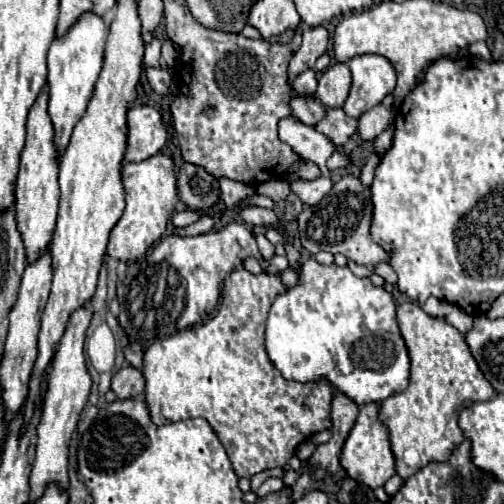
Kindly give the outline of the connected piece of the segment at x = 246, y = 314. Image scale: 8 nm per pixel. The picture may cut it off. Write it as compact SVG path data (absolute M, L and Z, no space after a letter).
M236 268L228 282L224 284L224 290L222 290L222 304L218 308L218 314L208 320L206 324L196 324L192 328L186 328L182 332L176 332L174 336L168 336L168 338L162 338L162 340L156 340L146 352L144 352L144 368L142 368L142 374L144 374L144 380L146 380L146 388L144 388L144 398L146 398L146 404L148 404L148 410L150 410L150 418L156 426L164 426L164 424L170 424L170 422L180 422L180 420L188 420L188 418L206 418L208 424L212 426L212 430L216 432L216 436L220 438L220 442L224 444L226 448L226 454L232 462L232 468L236 472L238 478L252 478L254 474L258 472L264 472L264 470L272 470L272 468L282 468L292 456L294 456L294 450L298 448L298 444L302 444L304 440L308 440L312 434L320 432L320 430L326 430L330 428L330 402L332 402L332 388L330 384L326 382L318 382L318 384L300 384L300 382L290 382L290 380L284 380L282 374L270 364L268 356L266 356L266 350L264 350L264 322L266 322L266 316L268 316L268 310L274 302L274 298L284 292L284 284L280 282L280 278L276 274L250 274L246 272L244 268Z

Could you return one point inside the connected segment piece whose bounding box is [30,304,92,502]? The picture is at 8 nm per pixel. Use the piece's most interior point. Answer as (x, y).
(68, 384)

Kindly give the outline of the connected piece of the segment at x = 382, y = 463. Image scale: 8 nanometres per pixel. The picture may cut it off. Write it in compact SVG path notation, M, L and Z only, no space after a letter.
M366 404L360 408L356 424L344 442L344 448L340 454L340 464L346 470L348 478L362 482L368 488L384 486L388 482L388 478L396 474L394 456L392 456L390 442L388 442L388 430L378 422L378 406L376 404Z

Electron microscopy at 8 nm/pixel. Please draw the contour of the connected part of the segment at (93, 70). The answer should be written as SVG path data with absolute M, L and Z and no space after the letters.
M84 14L62 38L56 38L48 50L48 116L54 126L54 142L60 156L70 142L74 126L84 116L96 78L102 70L106 36L108 28L102 18L96 14Z

